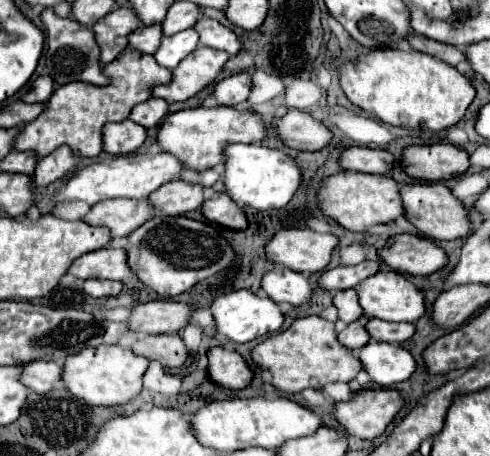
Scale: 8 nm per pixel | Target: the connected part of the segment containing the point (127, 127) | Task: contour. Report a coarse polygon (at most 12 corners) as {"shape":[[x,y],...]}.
{"shape":[[132,120],[102,128],[102,150],[120,156],[138,150],[146,130]]}

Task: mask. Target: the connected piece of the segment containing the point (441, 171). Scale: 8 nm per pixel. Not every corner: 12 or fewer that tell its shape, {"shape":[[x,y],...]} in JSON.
{"shape":[[452,144],[406,146],[402,168],[438,182],[468,170],[466,150]]}

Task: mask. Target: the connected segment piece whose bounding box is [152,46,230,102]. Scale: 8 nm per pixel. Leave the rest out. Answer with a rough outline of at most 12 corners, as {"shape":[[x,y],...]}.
{"shape":[[198,46],[152,88],[166,102],[188,100],[214,82],[230,56]]}

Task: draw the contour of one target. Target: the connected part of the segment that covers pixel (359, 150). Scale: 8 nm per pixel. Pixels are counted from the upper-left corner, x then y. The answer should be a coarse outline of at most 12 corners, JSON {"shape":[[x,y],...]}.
{"shape":[[350,146],[340,166],[390,174],[394,156],[380,148]]}

